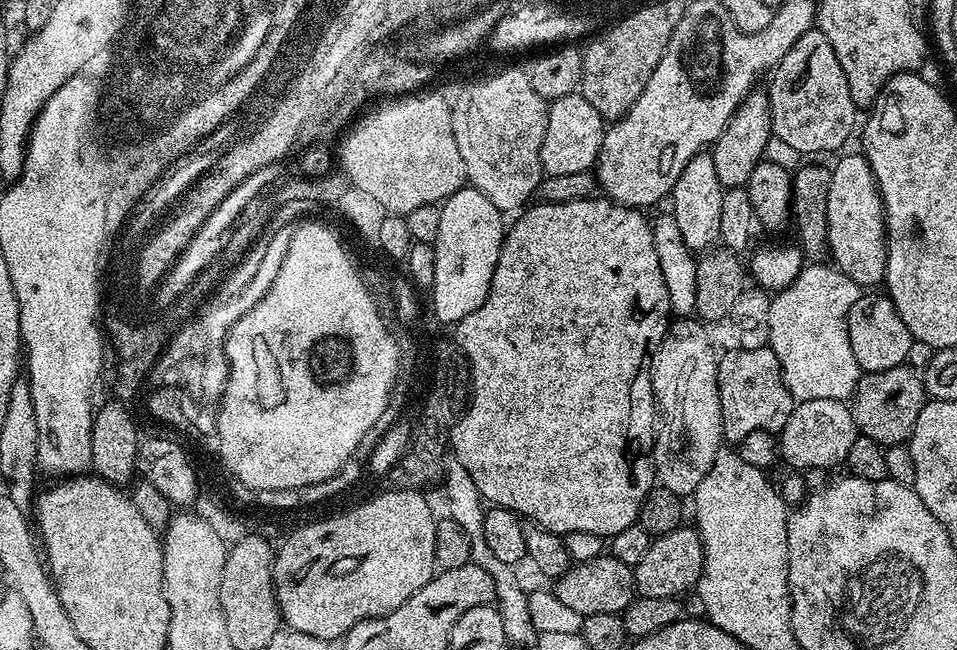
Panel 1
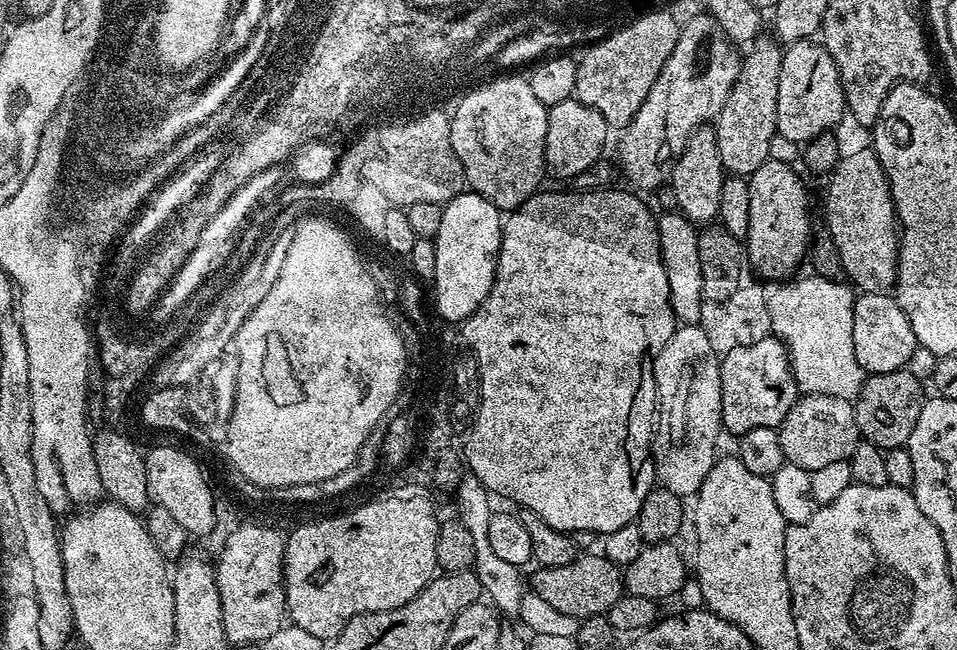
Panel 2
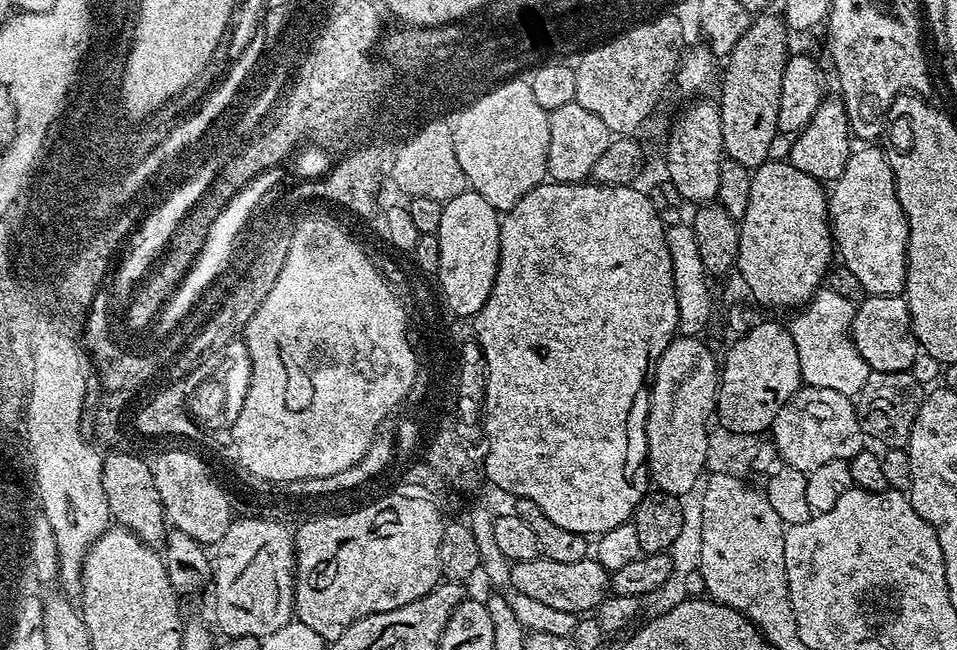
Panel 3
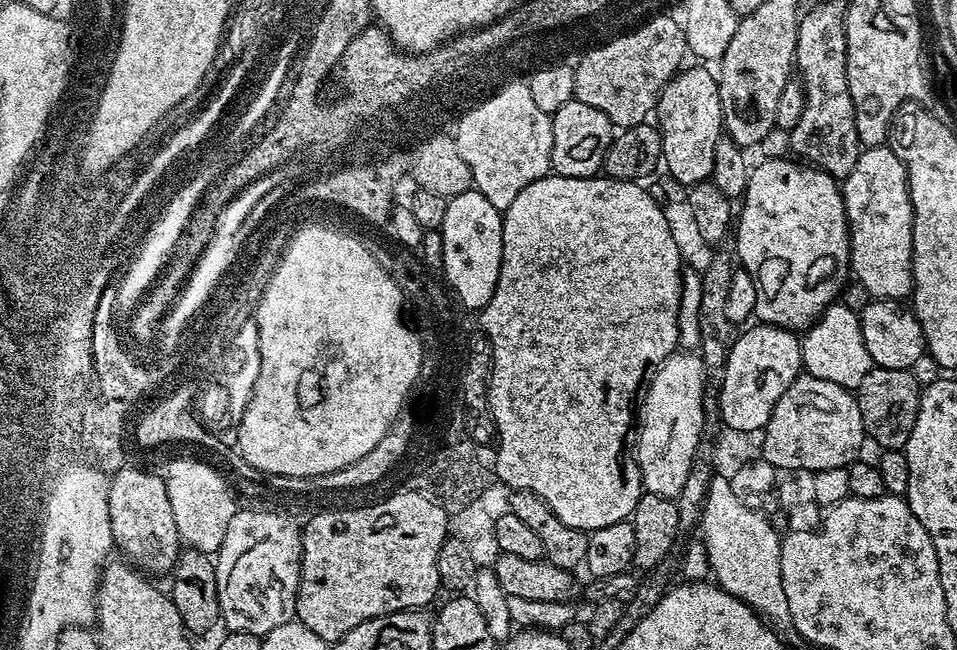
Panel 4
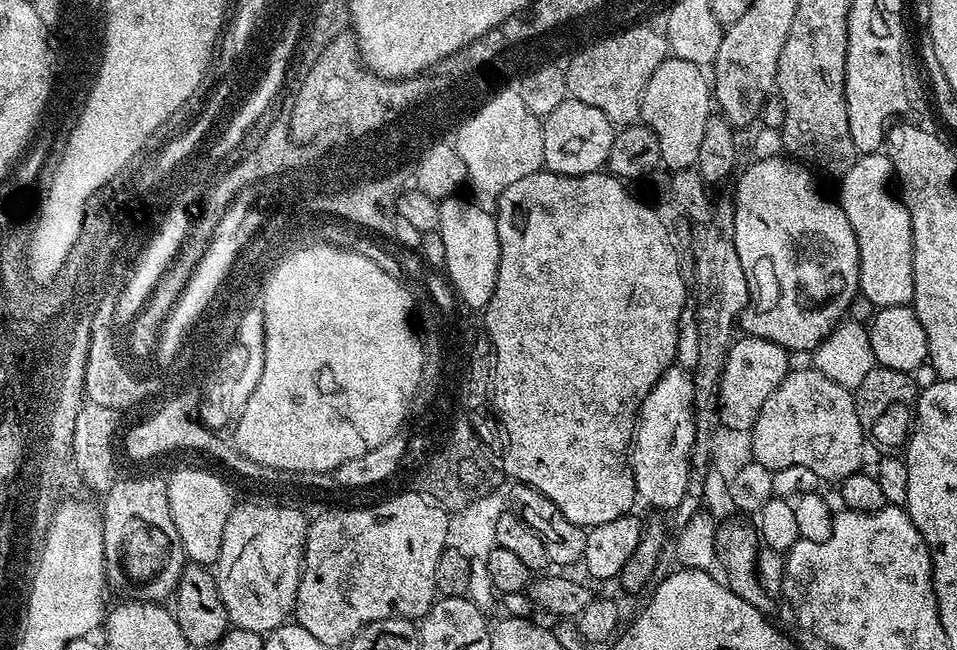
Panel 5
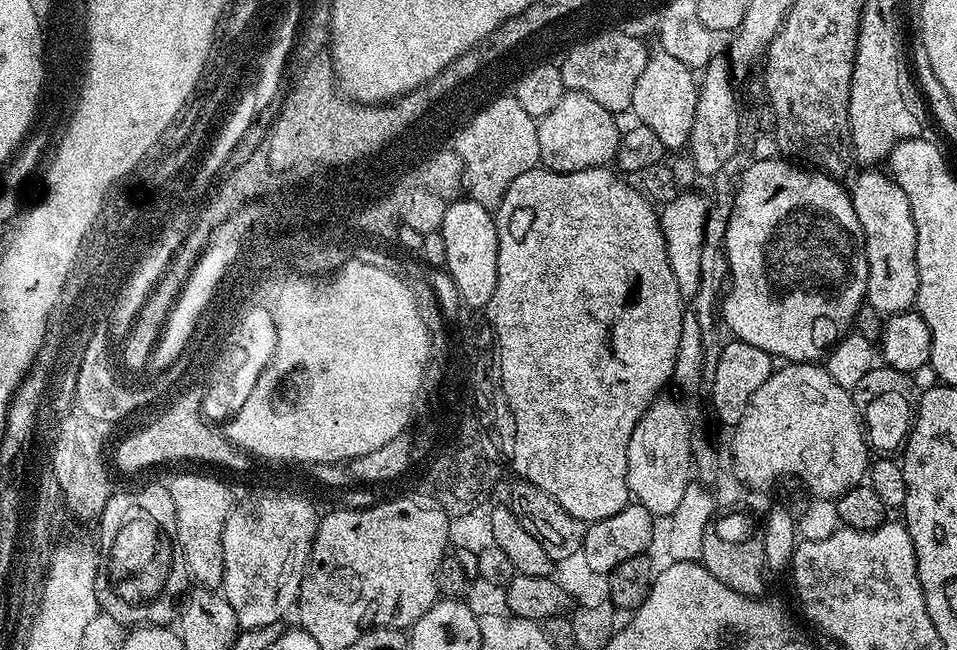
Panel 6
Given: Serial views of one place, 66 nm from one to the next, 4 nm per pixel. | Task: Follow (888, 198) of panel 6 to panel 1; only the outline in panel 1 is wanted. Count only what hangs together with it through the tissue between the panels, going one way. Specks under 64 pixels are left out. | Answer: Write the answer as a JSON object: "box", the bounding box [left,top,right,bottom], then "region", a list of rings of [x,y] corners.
{"box":[826,154,888,286],"region":[[[862,154],[856,156],[844,156],[832,168],[832,181],[830,182],[830,202],[826,202],[826,222],[828,223],[828,245],[832,251],[831,263],[840,271],[850,277],[855,284],[867,286],[867,284],[880,284],[884,279],[886,270],[886,258],[888,257],[888,242],[886,239],[886,225],[884,223],[884,199],[880,197],[880,189],[876,187],[876,179],[872,177],[872,168],[868,165],[868,159]]]}

